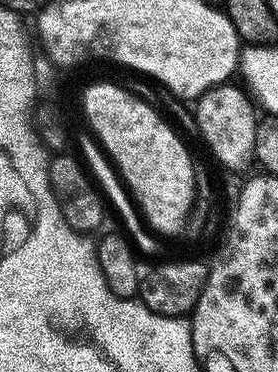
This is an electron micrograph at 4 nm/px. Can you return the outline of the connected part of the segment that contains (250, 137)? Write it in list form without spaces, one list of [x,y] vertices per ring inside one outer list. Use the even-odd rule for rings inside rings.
[[[234,83],[217,85],[197,98],[193,106],[194,121],[198,124],[211,155],[226,169],[246,169],[256,161],[254,148],[260,117],[259,114],[254,114],[256,105],[251,94],[245,88],[242,89],[237,89]]]

